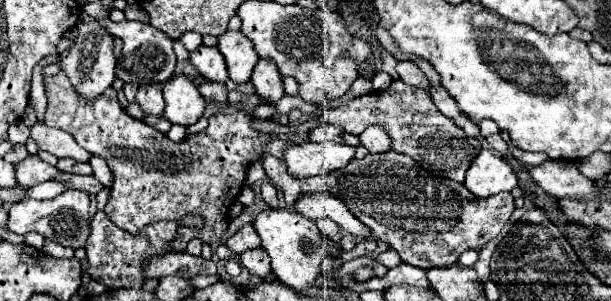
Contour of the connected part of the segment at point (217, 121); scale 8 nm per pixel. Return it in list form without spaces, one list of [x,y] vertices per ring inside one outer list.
[[[61,70],[57,76],[45,78],[45,92],[47,92],[47,110],[45,110],[45,124],[53,128],[61,128],[69,132],[81,148],[87,152],[101,156],[115,180],[111,186],[111,196],[105,206],[105,214],[109,216],[111,222],[115,222],[119,228],[123,228],[129,234],[139,234],[145,226],[159,222],[159,220],[181,220],[187,214],[201,214],[207,218],[205,230],[193,230],[193,228],[177,228],[175,238],[169,242],[169,246],[175,252],[185,252],[185,246],[189,240],[199,238],[205,244],[217,244],[229,226],[229,210],[235,204],[239,192],[245,186],[245,174],[251,162],[259,160],[265,154],[265,146],[271,142],[269,132],[259,132],[253,128],[255,116],[253,112],[247,112],[239,108],[237,112],[219,112],[209,116],[209,126],[199,132],[183,138],[181,142],[169,140],[167,134],[147,126],[141,120],[131,118],[119,104],[117,100],[117,90],[107,88],[101,96],[87,100],[83,96],[77,96],[77,90],[69,82],[67,74]]]

